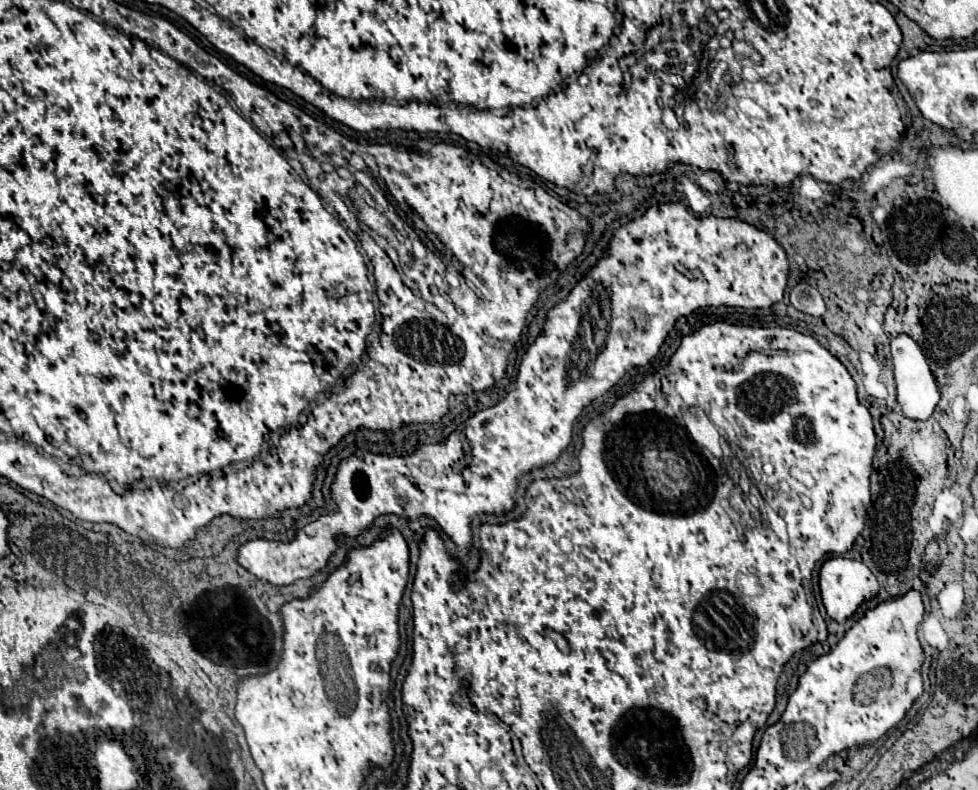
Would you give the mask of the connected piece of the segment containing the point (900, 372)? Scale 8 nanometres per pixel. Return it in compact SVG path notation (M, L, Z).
M899 334L897 338L891 340L891 356L893 356L893 370L897 382L897 396L903 404L905 416L913 420L927 420L933 414L935 406L939 404L941 394L939 394L937 378L933 376L921 346L909 334Z

